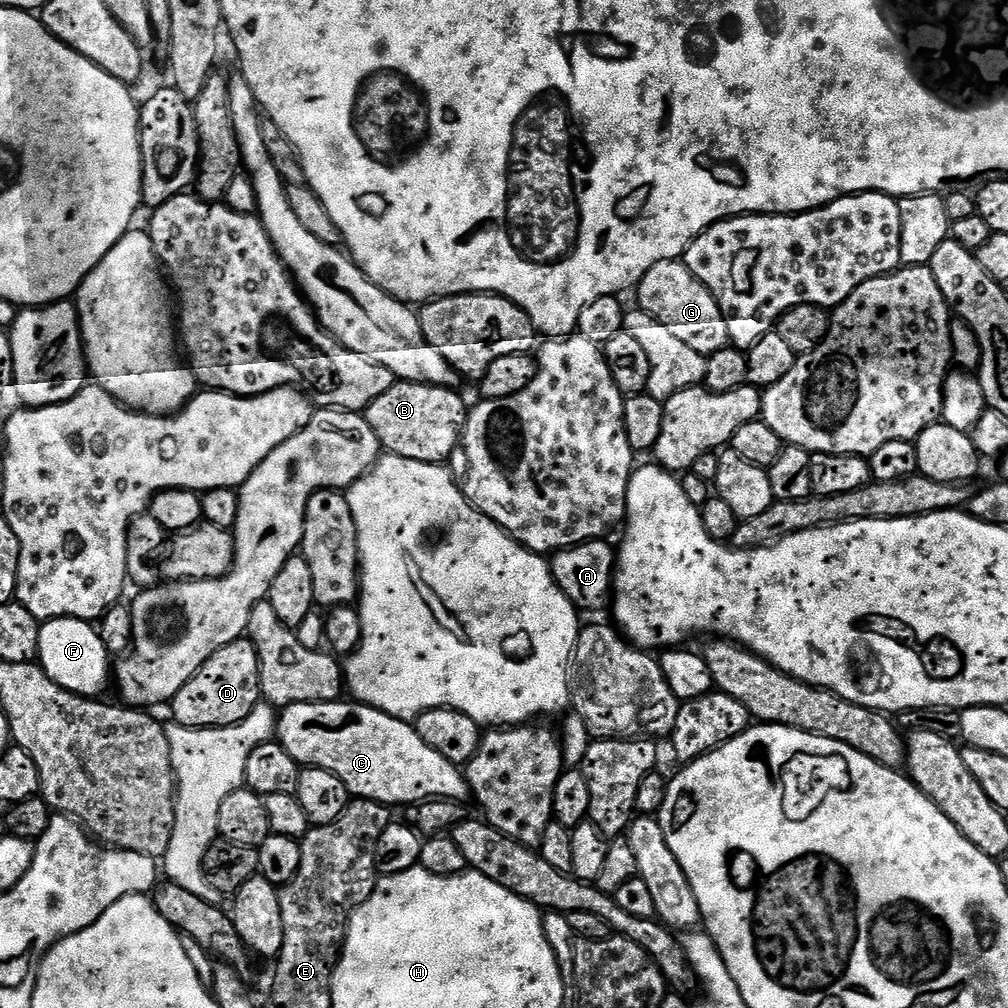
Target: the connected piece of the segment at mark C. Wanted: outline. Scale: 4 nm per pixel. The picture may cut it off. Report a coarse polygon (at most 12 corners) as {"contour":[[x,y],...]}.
{"contour":[[289,704],[278,742],[349,797],[467,801],[457,765],[368,704]]}

